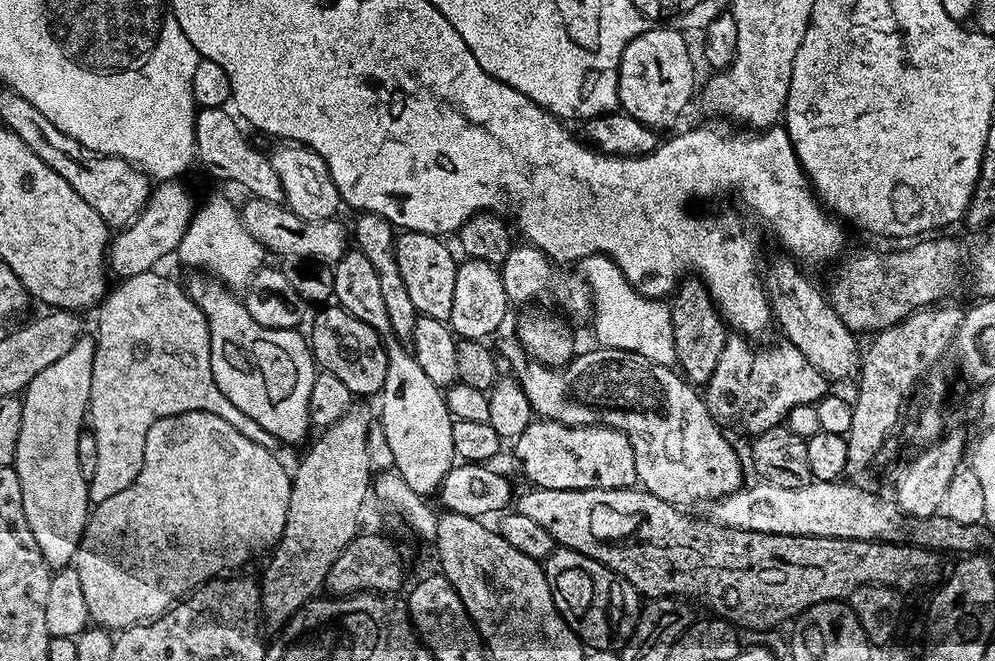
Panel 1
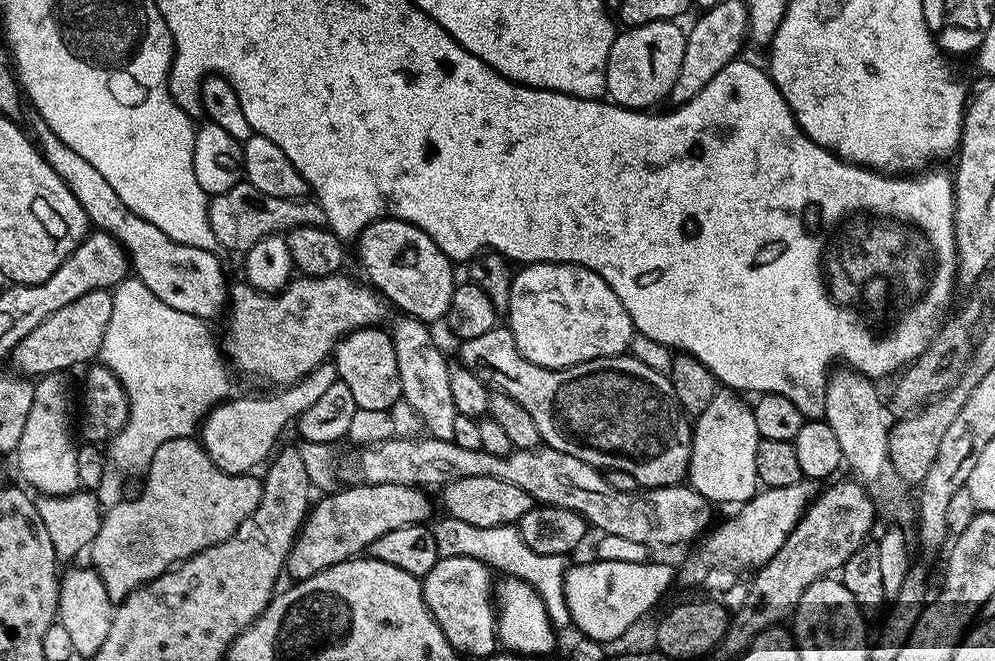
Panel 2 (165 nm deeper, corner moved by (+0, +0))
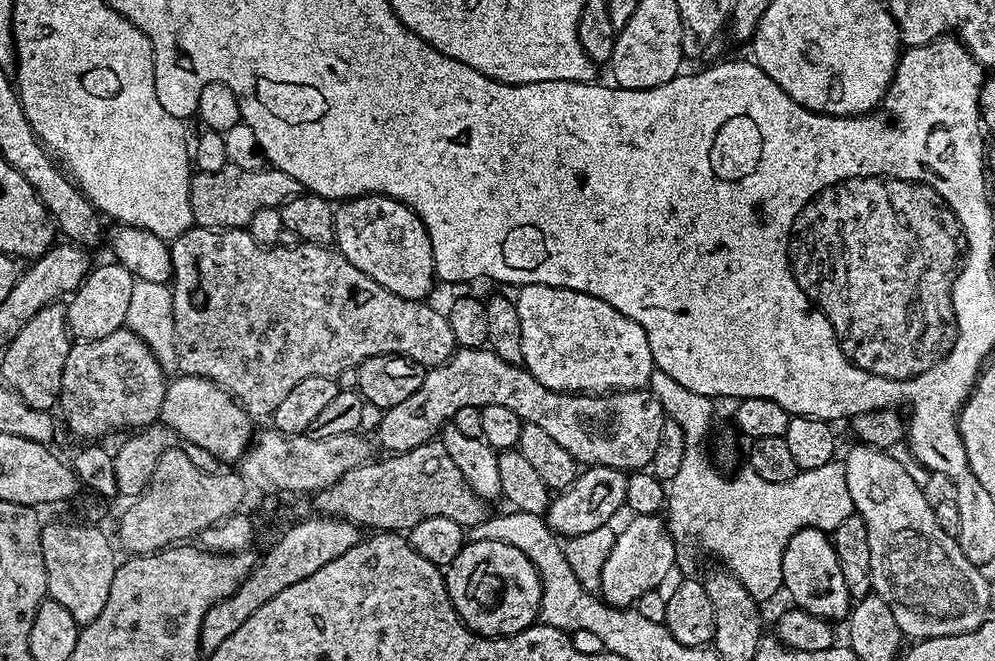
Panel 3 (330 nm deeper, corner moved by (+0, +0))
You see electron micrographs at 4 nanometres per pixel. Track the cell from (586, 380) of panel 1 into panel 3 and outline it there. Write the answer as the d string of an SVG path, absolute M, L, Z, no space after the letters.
M485 346L482 348L461 348L457 347L453 352L450 359L444 364L439 364L437 368L429 368L425 371L422 378L422 386L418 386L418 390L414 390L414 394L410 394L410 398L404 399L402 402L398 402L398 406L393 408L383 409L382 415L384 416L380 420L380 425L376 428L376 436L380 439L380 444L385 449L383 450L388 454L395 454L398 452L409 452L414 450L418 446L429 443L451 421L452 413L454 411L454 405L459 406L465 404L466 406L474 406L475 408L485 408L493 404L494 406L506 406L506 410L514 410L514 414L518 414L518 418L521 422L526 424L533 424L534 426L542 426L542 430L546 430L546 434L550 434L550 438L557 440L565 450L570 450L570 454L581 465L591 466L597 464L598 466L610 466L611 468L622 468L625 470L644 470L649 467L654 458L655 451L658 448L658 444L662 439L663 426L666 423L666 417L662 406L658 402L658 398L654 398L651 391L641 390L635 388L629 392L605 392L603 394L581 394L579 392L555 392L550 390L546 386L542 386L542 382L538 382L538 378L534 378L528 373L528 369L519 365L511 364L510 362L502 362L502 358L498 358L498 354L494 354L492 349Z

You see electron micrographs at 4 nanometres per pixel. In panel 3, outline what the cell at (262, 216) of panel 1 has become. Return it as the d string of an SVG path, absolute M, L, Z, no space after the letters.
M227 163L217 173L197 171L190 182L190 210L192 222L198 228L247 229L258 210L280 209L290 198L298 198L302 189L298 178L290 178L282 170L265 166L256 170L242 170L242 166Z

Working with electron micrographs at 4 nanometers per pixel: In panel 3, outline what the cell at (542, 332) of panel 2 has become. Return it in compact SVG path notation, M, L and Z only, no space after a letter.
M525 284L515 293L518 322L522 322L523 367L542 386L555 392L579 392L581 394L603 394L605 392L629 392L635 388L648 388L654 365L650 354L650 342L646 330L638 326L626 314L614 310L602 298L582 294L578 290L566 290L558 286Z

